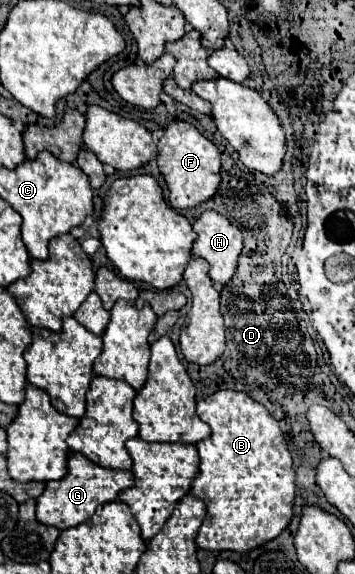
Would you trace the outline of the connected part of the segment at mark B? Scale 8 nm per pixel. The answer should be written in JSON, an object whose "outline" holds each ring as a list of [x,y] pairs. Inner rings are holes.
{"outline":[[[219,390],[197,402],[197,414],[211,426],[211,436],[197,444],[201,464],[193,496],[207,502],[207,518],[197,546],[203,550],[253,550],[277,538],[293,518],[295,472],[287,440],[267,408],[245,392]]]}

